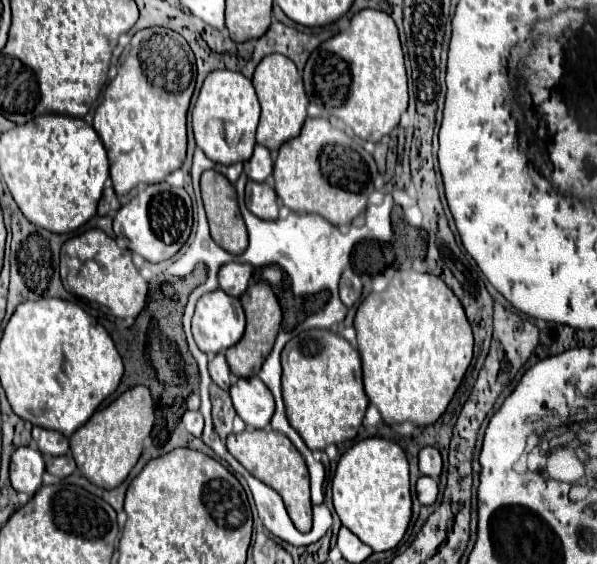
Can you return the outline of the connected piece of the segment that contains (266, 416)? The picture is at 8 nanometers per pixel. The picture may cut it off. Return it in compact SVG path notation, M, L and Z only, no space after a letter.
M239 378L231 386L231 398L237 414L249 428L265 428L275 412L275 400L271 390L261 378Z

